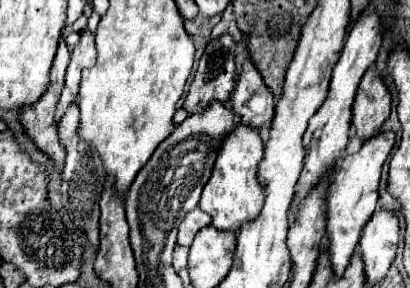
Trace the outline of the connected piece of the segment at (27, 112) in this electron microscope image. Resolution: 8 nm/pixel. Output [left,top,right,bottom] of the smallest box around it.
[19,39,69,169]

